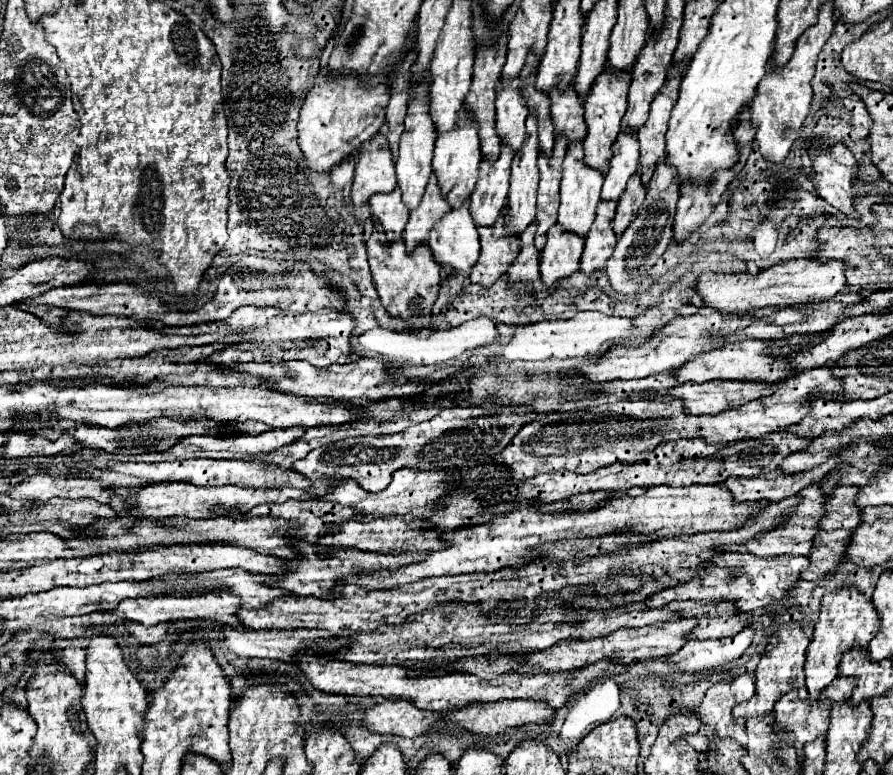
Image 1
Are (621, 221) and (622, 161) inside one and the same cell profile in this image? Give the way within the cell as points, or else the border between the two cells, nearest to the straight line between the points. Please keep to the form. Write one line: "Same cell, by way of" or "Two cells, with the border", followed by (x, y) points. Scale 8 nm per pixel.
Two cells, with the border (618, 200), (622, 198), (622, 195), (626, 190), (628, 181), (630, 180), (630, 177), (632, 177), (632, 175), (635, 172), (639, 172)

